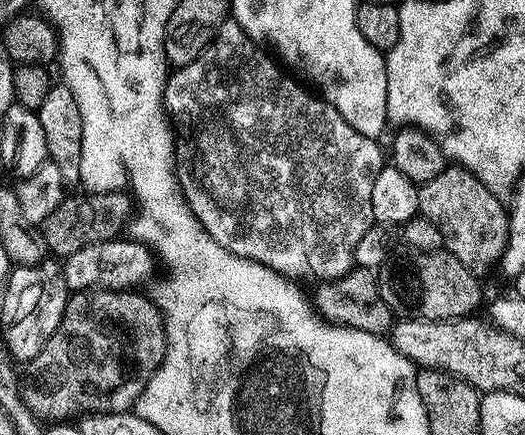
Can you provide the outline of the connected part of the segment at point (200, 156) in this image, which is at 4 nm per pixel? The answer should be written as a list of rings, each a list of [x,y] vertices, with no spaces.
[[[226,20],[217,25],[217,29],[213,31],[207,45],[197,53],[195,60],[191,60],[191,64],[174,69],[170,78],[168,75],[163,86],[163,104],[175,123],[177,185],[189,211],[201,221],[201,226],[210,237],[213,237],[225,250],[238,254],[240,258],[251,258],[255,262],[262,262],[264,266],[269,266],[278,274],[284,274],[290,280],[309,278],[312,274],[317,277],[317,280],[340,279],[351,269],[353,249],[356,248],[358,240],[371,228],[373,217],[369,207],[371,184],[374,173],[383,165],[382,147],[380,150],[374,139],[355,132],[355,128],[351,128],[351,124],[347,124],[347,120],[343,120],[343,116],[332,104],[306,89],[296,77],[286,73],[272,57],[269,59],[261,50],[264,49],[252,38],[249,38],[247,32],[243,32],[243,28],[238,22]]]

